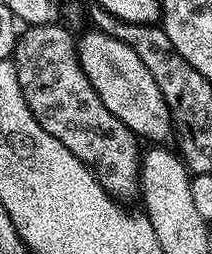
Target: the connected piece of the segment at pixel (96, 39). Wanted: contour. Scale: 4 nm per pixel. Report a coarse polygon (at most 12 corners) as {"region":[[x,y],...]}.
{"region":[[79,36],[94,93],[141,140],[173,138],[172,114],[130,45]]}

